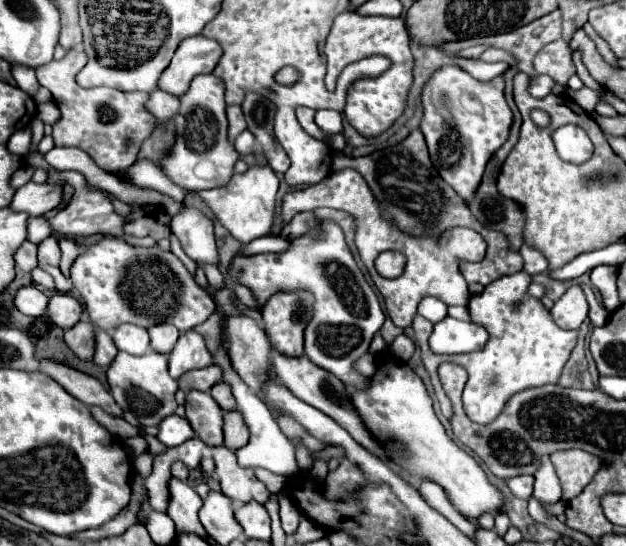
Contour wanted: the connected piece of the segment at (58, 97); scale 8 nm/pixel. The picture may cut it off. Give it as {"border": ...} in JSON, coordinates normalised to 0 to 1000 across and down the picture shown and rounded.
{"border":[[[110,92],[101,110],[85,110],[81,117],[56,125],[62,154],[81,165],[85,183],[97,201],[97,220],[85,227],[88,267],[129,271],[171,315],[200,315],[219,293],[228,256],[235,256],[248,234],[248,216],[232,198],[238,172],[181,161],[136,165],[120,150],[120,139],[136,117],[139,103],[133,92]]]}

